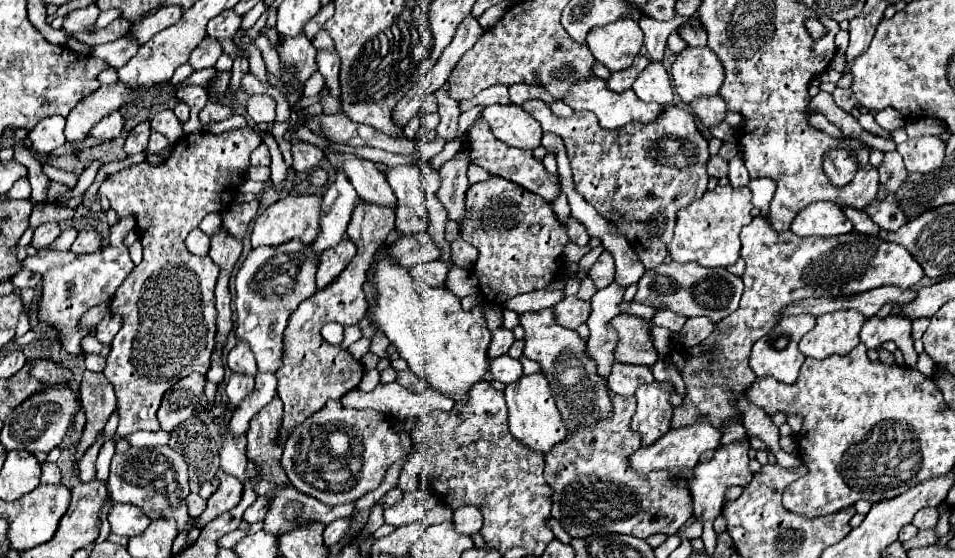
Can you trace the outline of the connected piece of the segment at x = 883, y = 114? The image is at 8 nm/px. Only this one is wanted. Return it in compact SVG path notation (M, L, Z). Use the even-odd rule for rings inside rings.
M885 108L885 110L877 112L877 114L875 114L875 120L877 120L887 132L893 132L893 130L899 128L901 124L905 124L903 116L901 116L897 110L893 110L893 108Z

